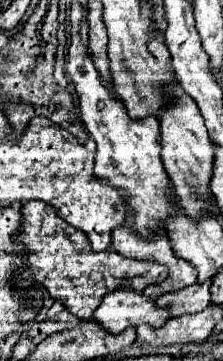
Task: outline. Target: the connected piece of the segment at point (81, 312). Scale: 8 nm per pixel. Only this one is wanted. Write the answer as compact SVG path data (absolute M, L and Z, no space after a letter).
M29 201L23 205L17 235L23 235L23 243L29 253L29 269L34 275L33 281L41 273L41 265L45 265L45 289L53 299L61 301L69 313L83 321L91 319L105 293L109 293L109 285L111 291L117 291L123 285L125 289L143 291L147 285L157 285L157 281L165 281L167 277L167 267L157 261L135 261L111 251L95 253L89 245L89 237L85 237L85 233L79 229L73 229L73 225L65 225L65 221L57 217L55 209L43 201Z

